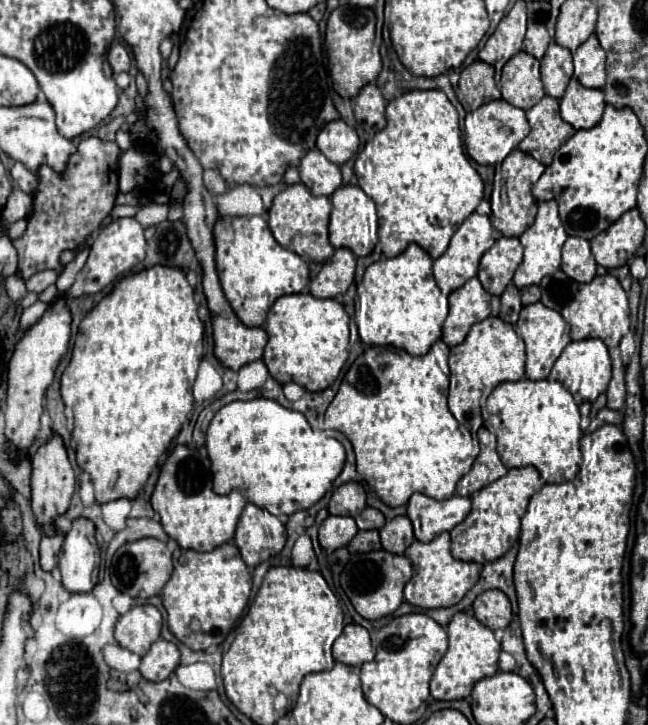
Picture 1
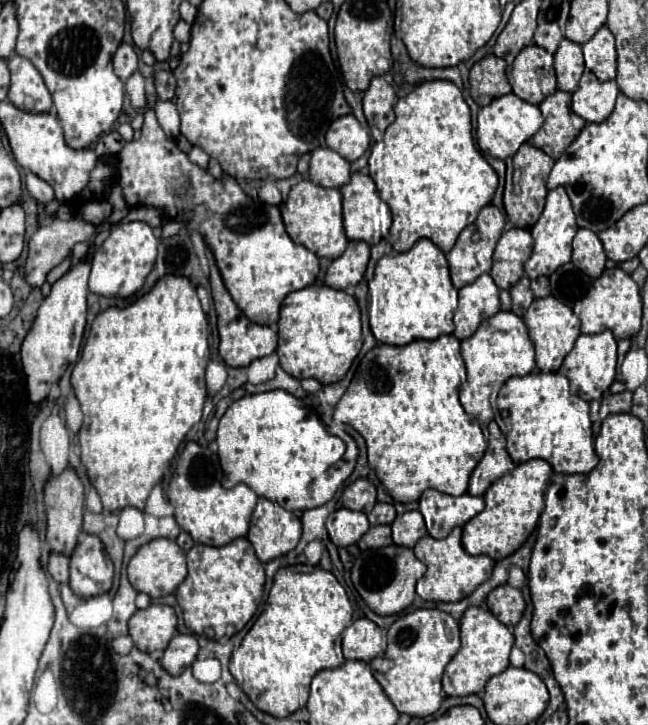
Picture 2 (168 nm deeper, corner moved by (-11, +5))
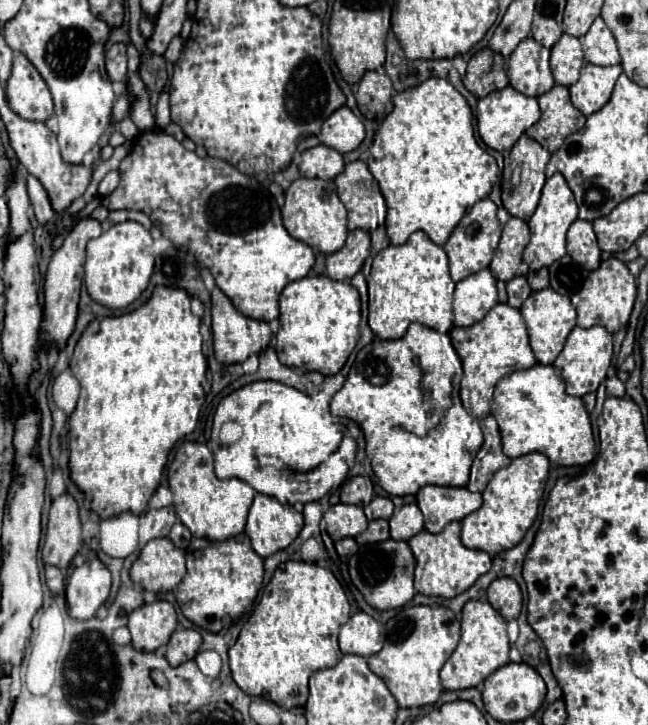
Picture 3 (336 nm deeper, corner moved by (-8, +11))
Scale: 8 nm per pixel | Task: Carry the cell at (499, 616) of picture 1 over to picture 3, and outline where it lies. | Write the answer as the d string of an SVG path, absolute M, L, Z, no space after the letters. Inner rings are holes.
M498 578L488 586L488 602L506 620L516 620L522 608L522 592L512 578Z

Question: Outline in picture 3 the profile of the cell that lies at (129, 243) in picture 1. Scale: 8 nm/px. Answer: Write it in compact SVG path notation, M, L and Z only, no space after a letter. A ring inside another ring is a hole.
M132 220L112 226L98 238L92 238L86 248L86 290L90 298L106 308L126 308L146 288L154 270L154 256L144 252L152 246L150 232Z

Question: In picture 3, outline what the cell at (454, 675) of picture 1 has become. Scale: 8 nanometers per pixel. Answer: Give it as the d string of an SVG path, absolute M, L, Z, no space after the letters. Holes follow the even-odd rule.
M480 600L466 602L462 610L462 636L458 642L458 648L454 650L454 656L444 664L440 678L444 690L456 691L464 688L474 688L482 684L496 668L502 668L508 664L508 636L506 636L506 620L488 604Z

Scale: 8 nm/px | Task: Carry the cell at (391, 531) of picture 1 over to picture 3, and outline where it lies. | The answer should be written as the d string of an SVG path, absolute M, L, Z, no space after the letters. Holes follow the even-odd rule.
M406 504L400 508L400 512L392 514L389 519L390 536L394 540L410 540L424 528L422 512L416 504Z

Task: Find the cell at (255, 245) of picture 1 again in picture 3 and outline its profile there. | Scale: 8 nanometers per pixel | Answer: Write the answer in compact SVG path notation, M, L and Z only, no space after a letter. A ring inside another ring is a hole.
M152 130L152 132L142 132L142 134L138 134L132 152L130 152L130 154L122 160L122 164L120 164L120 172L122 172L122 178L120 178L118 188L116 188L110 196L106 196L106 198L102 200L102 206L106 206L108 210L138 210L138 212L144 212L144 214L152 220L152 224L154 224L156 228L160 228L162 236L168 238L176 248L182 248L182 246L188 248L188 252L196 258L196 264L198 264L200 270L210 270L210 274L212 274L216 286L232 300L232 304L236 306L236 310L238 310L240 314L248 316L248 318L264 320L264 322L272 322L274 318L278 318L278 296L280 296L280 292L284 290L284 286L290 284L290 282L294 282L294 280L304 278L304 276L310 272L310 268L314 266L314 252L312 252L312 248L310 248L308 244L304 244L304 242L292 238L292 236L286 232L286 228L284 228L284 224L282 224L282 218L280 218L280 208L278 208L274 196L268 192L268 188L260 186L254 176L246 176L246 174L242 174L238 168L232 168L232 164L228 164L226 160L210 158L210 156L200 158L200 156L196 156L194 152L186 150L176 138L164 134L162 130Z

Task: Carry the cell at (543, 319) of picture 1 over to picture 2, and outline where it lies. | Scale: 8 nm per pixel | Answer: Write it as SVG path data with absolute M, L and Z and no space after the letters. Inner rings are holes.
M545 296L545 298L535 298L533 304L529 306L525 314L525 324L529 330L529 338L535 344L535 362L541 372L557 372L559 366L563 364L563 358L571 352L575 340L581 334L581 322L575 316L575 312L561 304L555 296Z

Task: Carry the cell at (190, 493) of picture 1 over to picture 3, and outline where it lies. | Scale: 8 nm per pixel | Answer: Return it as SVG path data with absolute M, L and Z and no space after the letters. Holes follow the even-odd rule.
M184 442L177 448L174 460L168 468L168 482L172 490L173 507L180 522L190 528L192 536L212 542L224 542L244 532L246 516L252 506L256 490L238 478L220 480L214 474L212 452L198 442Z

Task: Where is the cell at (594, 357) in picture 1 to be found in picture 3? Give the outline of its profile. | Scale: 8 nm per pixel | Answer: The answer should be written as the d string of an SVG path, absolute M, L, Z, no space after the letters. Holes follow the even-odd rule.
M576 326L564 344L564 350L558 354L554 362L554 366L560 368L562 372L562 378L566 382L566 392L570 396L580 396L580 398L588 392L597 391L600 382L608 374L610 364L612 364L612 336L602 326L592 326L592 328Z

